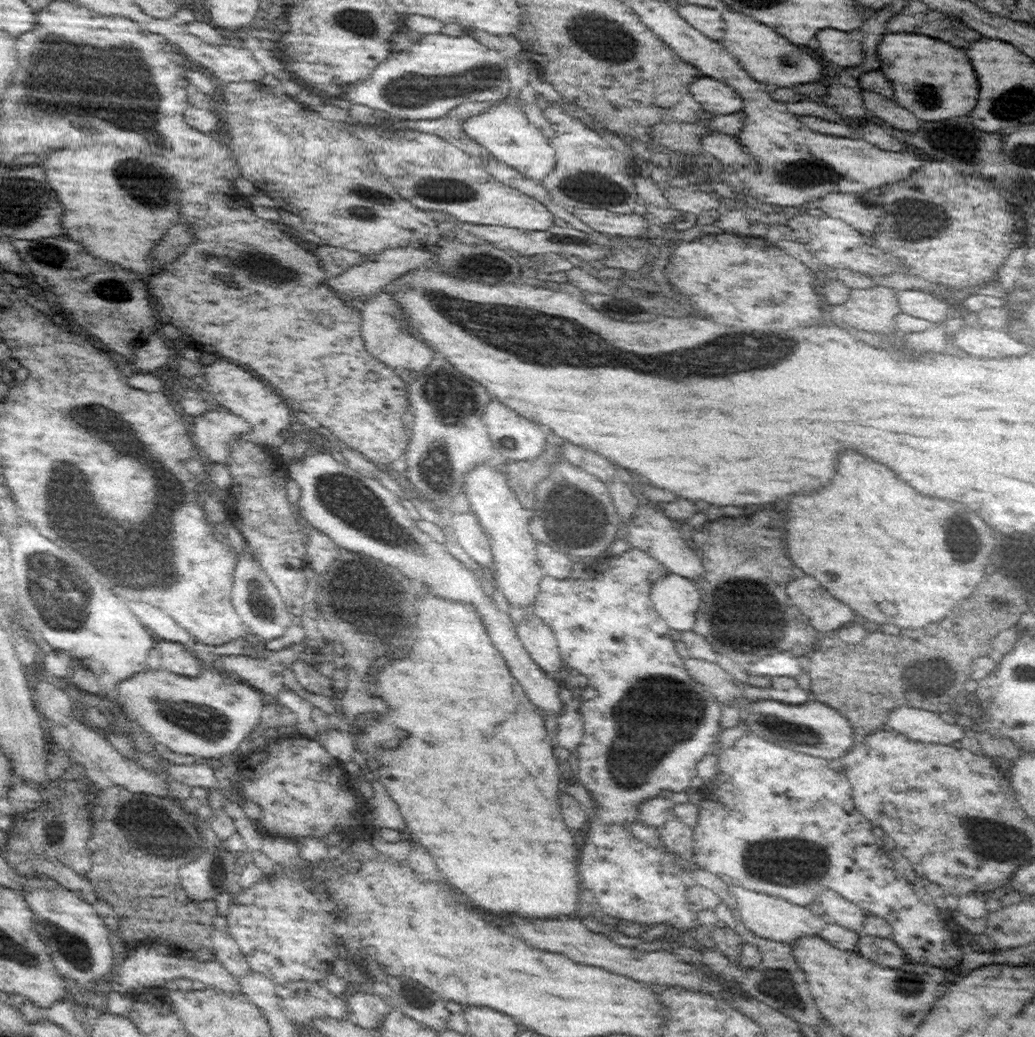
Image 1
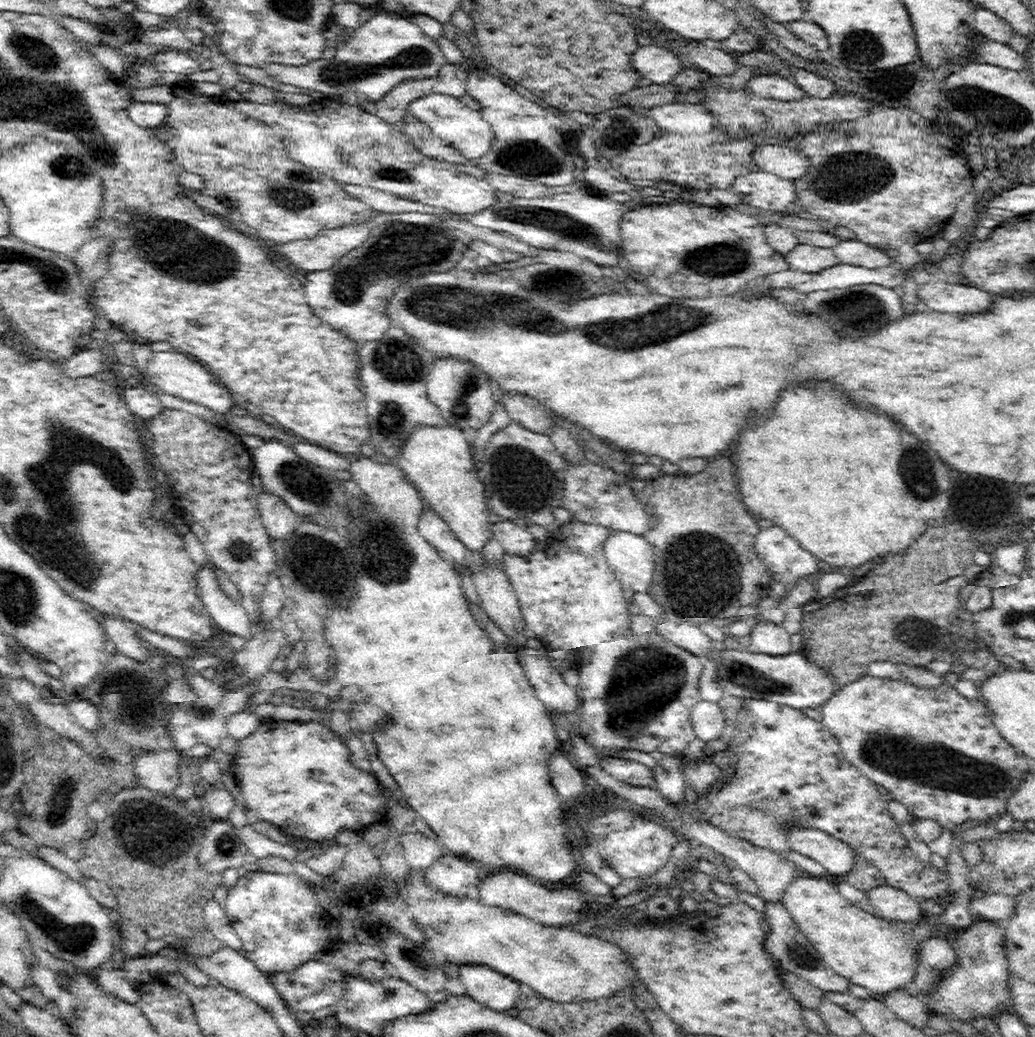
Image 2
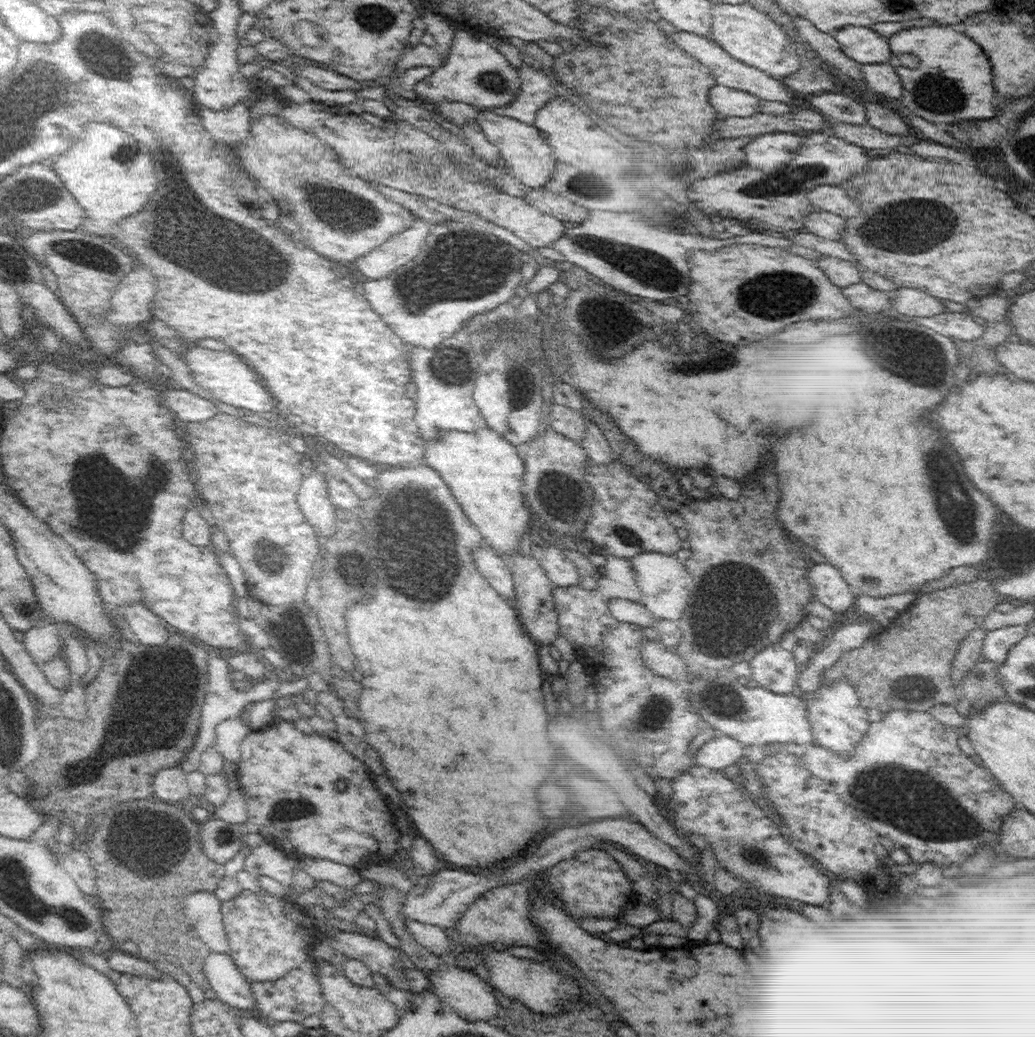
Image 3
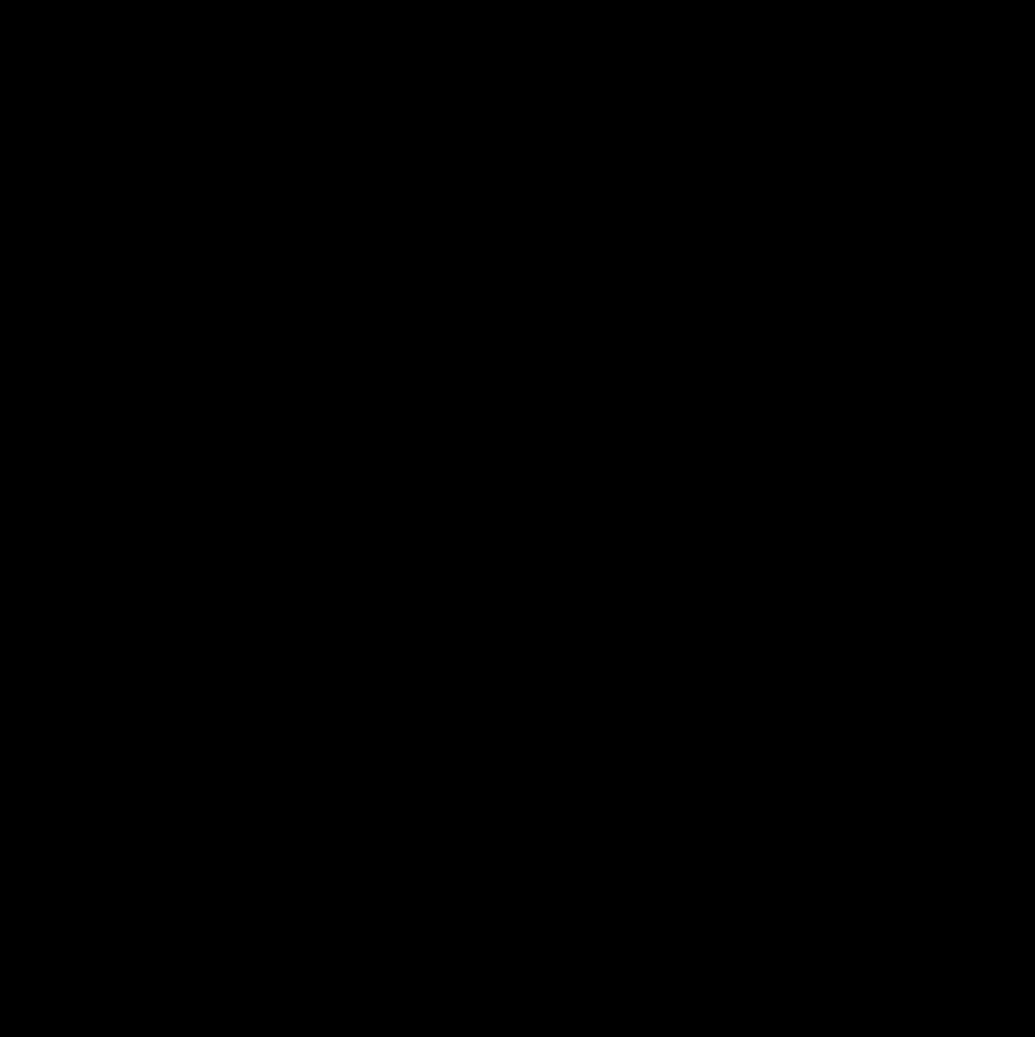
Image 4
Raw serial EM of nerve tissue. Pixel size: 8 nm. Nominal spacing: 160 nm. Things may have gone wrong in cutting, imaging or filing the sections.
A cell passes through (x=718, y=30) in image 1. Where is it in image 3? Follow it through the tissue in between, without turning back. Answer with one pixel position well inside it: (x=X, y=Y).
(x=692, y=14)

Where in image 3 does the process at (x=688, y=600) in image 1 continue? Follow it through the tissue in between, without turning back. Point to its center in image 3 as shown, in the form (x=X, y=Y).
(x=665, y=582)

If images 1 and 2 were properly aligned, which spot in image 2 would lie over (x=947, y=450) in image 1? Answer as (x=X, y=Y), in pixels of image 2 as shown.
(x=899, y=400)

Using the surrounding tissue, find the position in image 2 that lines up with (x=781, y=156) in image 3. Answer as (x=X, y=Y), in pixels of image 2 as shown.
(x=715, y=117)

